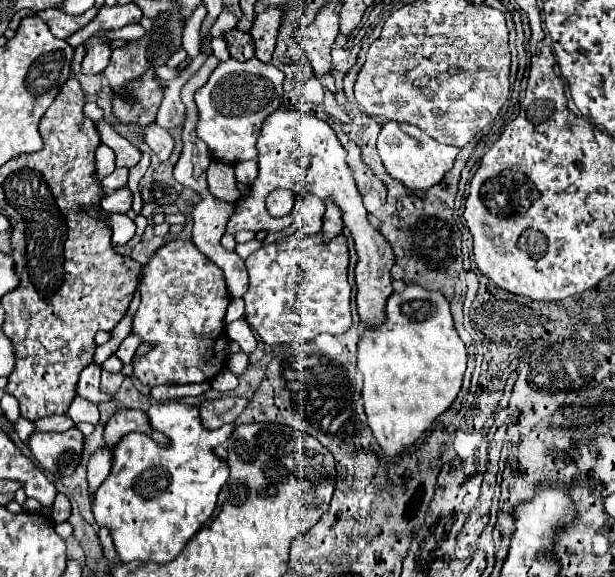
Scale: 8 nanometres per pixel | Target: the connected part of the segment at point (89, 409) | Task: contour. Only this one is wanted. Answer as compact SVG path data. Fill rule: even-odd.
M76 397L68 409L68 417L78 425L78 423L92 423L96 425L100 415L98 415L98 407L92 405L90 401L82 399L82 397Z

